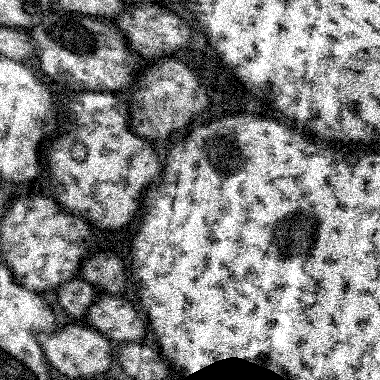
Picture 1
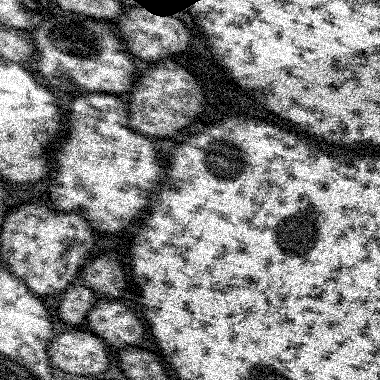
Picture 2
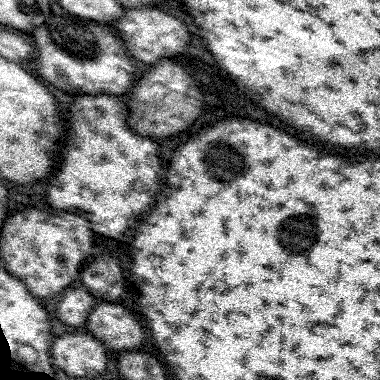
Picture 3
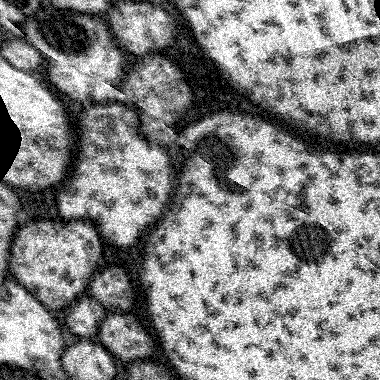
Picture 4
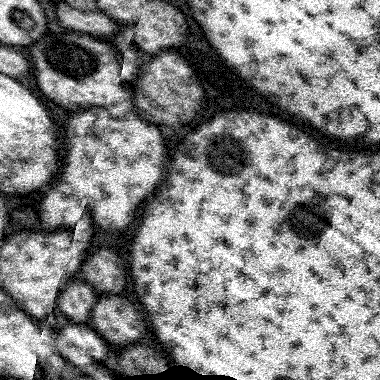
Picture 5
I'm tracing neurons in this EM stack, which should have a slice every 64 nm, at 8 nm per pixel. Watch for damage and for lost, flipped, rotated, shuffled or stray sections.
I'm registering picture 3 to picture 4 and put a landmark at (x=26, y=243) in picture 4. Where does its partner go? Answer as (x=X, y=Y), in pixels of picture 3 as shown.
(x=15, y=235)

